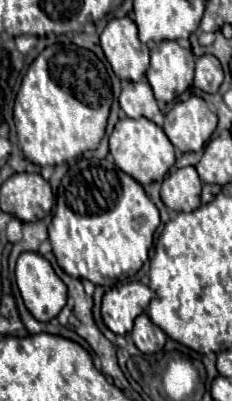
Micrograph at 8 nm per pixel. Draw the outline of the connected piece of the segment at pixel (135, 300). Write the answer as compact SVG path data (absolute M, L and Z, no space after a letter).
M137 280L117 284L103 294L101 302L103 322L111 332L127 336L133 328L135 318L145 312L151 298L153 290Z

